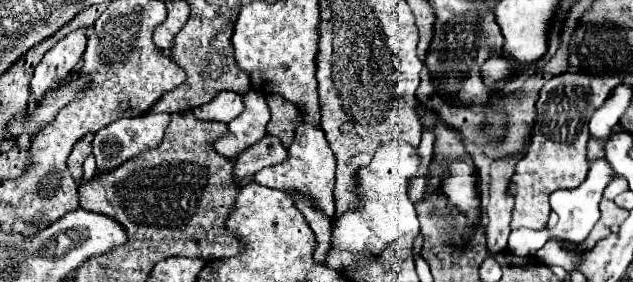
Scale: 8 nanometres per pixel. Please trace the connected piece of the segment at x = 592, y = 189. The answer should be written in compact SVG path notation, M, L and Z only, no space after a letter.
M599 159L593 161L589 165L589 173L583 185L579 185L577 189L559 189L553 191L549 201L551 201L551 209L559 215L559 223L555 227L557 231L557 239L567 239L571 243L583 243L585 237L589 235L589 231L593 229L593 225L599 221L601 213L599 213L599 201L603 197L603 189L609 185L609 181L615 179L615 173L609 165L607 159Z

